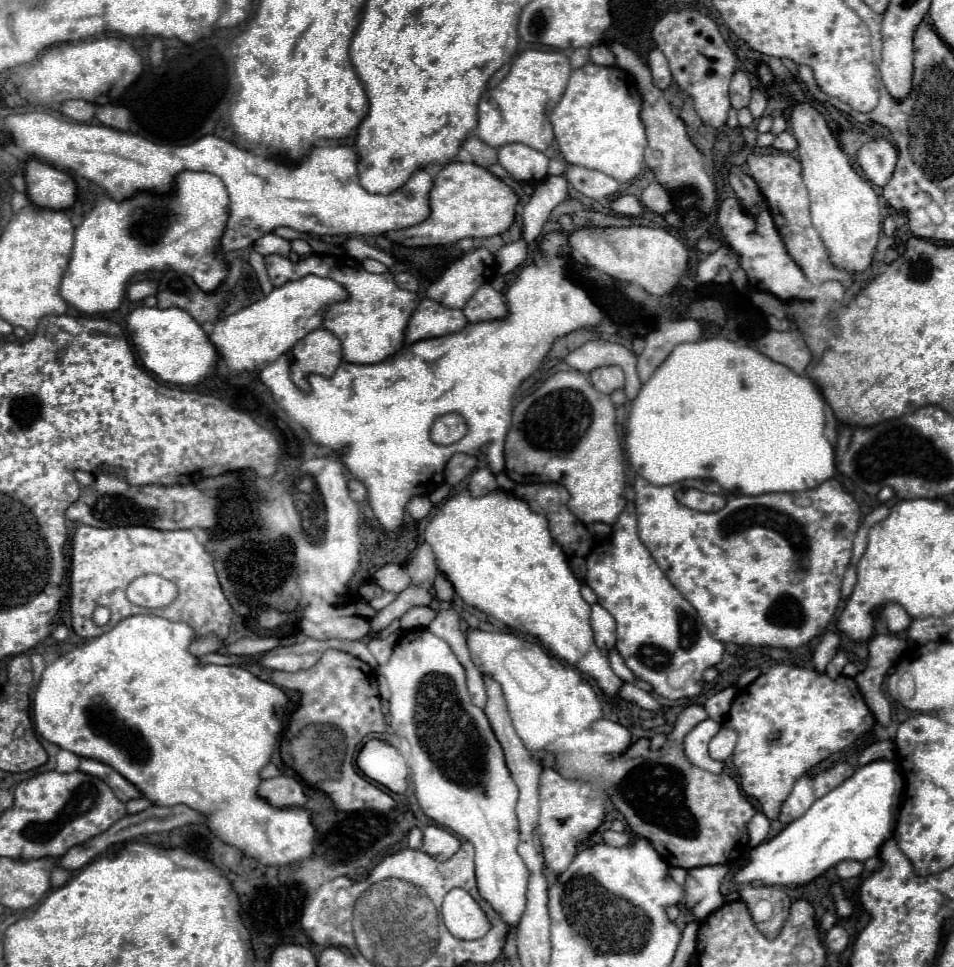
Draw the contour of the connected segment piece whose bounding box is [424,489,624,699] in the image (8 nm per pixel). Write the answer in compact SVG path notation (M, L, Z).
M500 489L484 497L472 497L468 491L460 491L450 497L452 499L440 503L436 509L438 513L428 521L424 539L432 545L436 553L436 565L452 581L456 595L466 605L478 607L510 629L540 639L540 643L558 659L590 675L604 695L616 699L624 681L610 669L608 651L598 649L594 643L594 631L590 627L590 605L580 595L580 583L570 571L564 551L550 537L546 517L532 513L526 501L516 499L514 495L508 495Z

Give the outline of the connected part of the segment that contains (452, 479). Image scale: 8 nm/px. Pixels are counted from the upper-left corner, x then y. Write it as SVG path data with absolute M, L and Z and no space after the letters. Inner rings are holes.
M456 453L448 465L446 465L446 471L444 471L444 477L446 477L446 483L456 487L458 483L462 483L476 467L478 459L472 457L472 455L464 455L464 453Z

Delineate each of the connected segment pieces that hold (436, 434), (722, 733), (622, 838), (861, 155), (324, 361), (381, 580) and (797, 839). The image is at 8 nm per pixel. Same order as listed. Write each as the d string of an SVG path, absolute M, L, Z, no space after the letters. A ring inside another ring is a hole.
M448 413L442 415L434 421L432 425L432 441L440 443L440 445L452 445L456 441L460 441L466 435L466 423L462 419L462 415L458 413Z
M720 729L716 733L716 737L712 737L710 745L708 745L708 753L712 759L716 761L724 761L728 755L732 755L736 747L736 733L732 729Z
M604 831L604 843L608 843L608 845L612 845L612 847L624 847L624 845L628 845L630 841L634 841L636 839L636 835L632 835L630 831L622 831L622 833L616 833L616 831Z
M876 139L858 149L855 163L864 171L868 181L878 187L884 187L892 177L897 160L898 151L892 147L892 143L886 139Z
M320 327L308 333L302 341L298 341L298 345L292 347L290 355L294 359L292 379L300 389L308 391L310 387L306 375L318 373L330 377L342 361L342 345L338 337L334 337L334 333Z
M386 563L384 567L380 567L374 573L374 581L384 591L392 591L392 593L400 593L410 583L406 567L404 565L394 565L394 563Z
M874 761L862 765L842 785L814 801L796 821L786 825L776 837L748 851L748 859L736 867L732 881L738 885L762 883L796 889L808 885L840 861L866 861L880 853L884 841L894 833L901 808L904 779L894 761Z

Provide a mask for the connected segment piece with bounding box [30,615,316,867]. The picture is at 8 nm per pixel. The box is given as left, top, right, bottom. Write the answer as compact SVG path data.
M132 615L132 617L122 619L108 633L98 635L98 637L86 641L84 645L72 649L70 653L58 657L48 667L46 667L42 655L32 653L30 663L32 663L34 683L38 683L38 679L40 679L36 693L34 693L34 701L32 701L32 715L34 715L36 731L46 741L58 745L60 749L72 751L78 757L96 759L96 761L110 765L112 769L122 773L122 777L126 777L142 793L142 797L150 799L154 805L186 805L186 807L202 813L206 817L206 825L208 825L210 833L216 835L220 841L238 847L246 857L252 857L262 865L274 865L274 867L278 867L278 865L300 865L306 857L314 857L316 827L312 823L312 811L302 809L302 807L278 809L278 807L272 807L266 799L258 797L258 785L262 783L260 769L270 763L270 757L280 743L280 737L282 737L282 731L284 731L284 711L286 711L290 697L284 693L284 689L276 687L274 683L258 679L256 675L252 675L248 669L244 669L240 665L212 665L212 663L202 665L202 663L198 663L198 659L188 651L188 647L194 639L196 639L196 633L186 623L168 621L168 619L156 617L156 615Z

